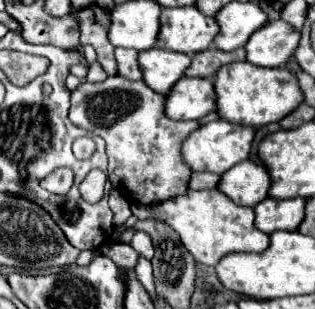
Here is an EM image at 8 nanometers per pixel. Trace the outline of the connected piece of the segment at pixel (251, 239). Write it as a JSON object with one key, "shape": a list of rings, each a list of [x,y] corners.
{"shape":[[[217,188],[187,190],[187,194],[165,200],[165,204],[131,204],[131,212],[139,220],[151,218],[171,226],[193,258],[205,266],[215,266],[225,254],[231,252],[263,252],[269,246],[269,236],[253,226],[253,208],[237,206]]]}

